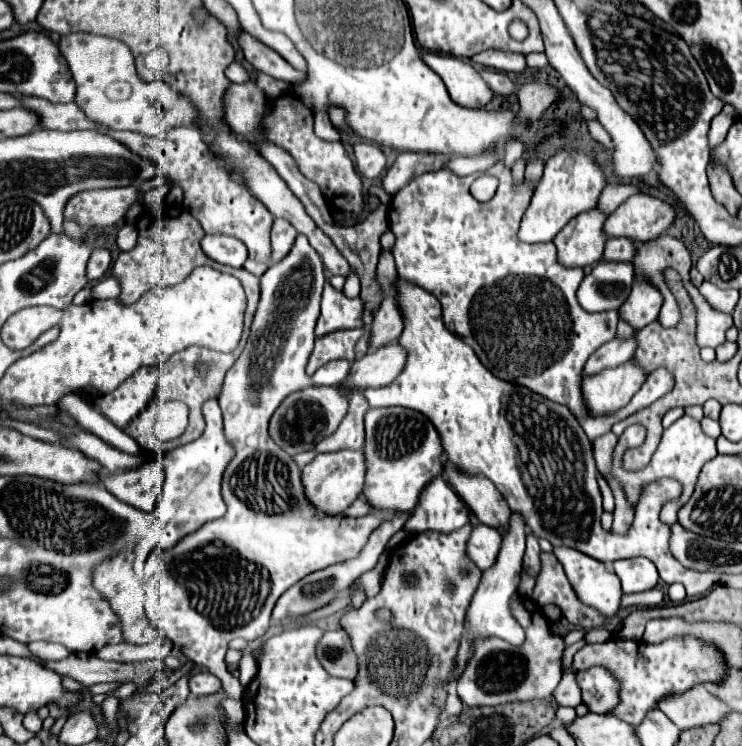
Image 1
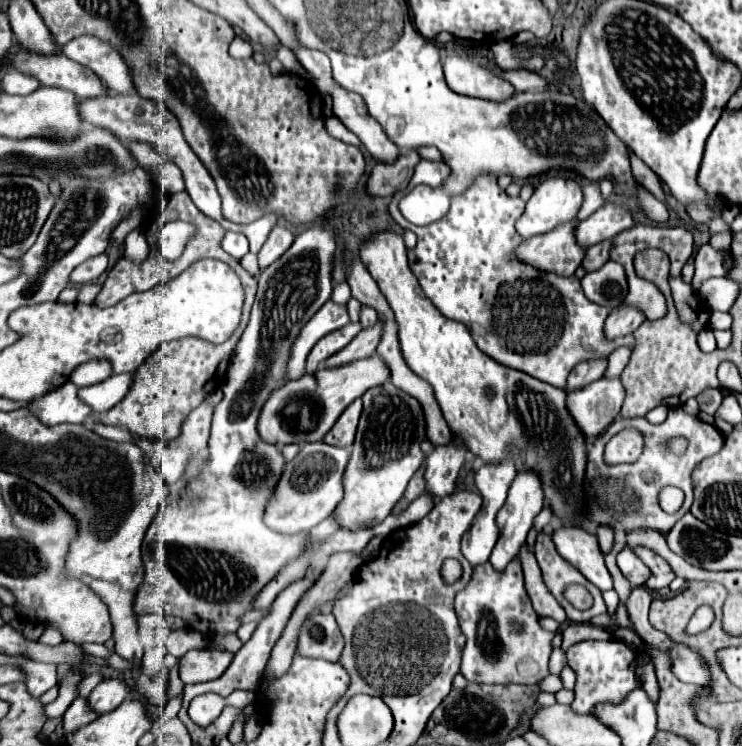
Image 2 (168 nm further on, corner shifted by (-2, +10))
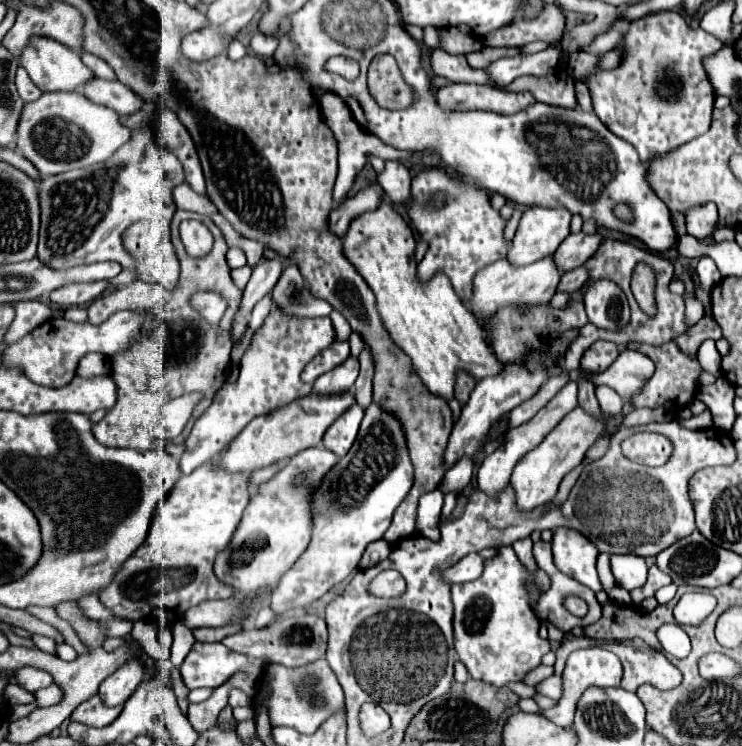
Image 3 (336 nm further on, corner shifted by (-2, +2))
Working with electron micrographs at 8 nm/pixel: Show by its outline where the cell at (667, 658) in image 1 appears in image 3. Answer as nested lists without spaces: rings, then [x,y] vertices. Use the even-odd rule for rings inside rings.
[[[587,648],[587,650],[575,650],[569,658],[567,658],[567,664],[565,664],[565,670],[563,670],[563,698],[559,698],[559,702],[549,708],[549,710],[541,710],[539,714],[545,714],[547,718],[551,718],[551,722],[555,722],[557,726],[569,726],[571,720],[573,720],[573,714],[575,714],[575,706],[577,706],[577,700],[579,696],[593,684],[593,686],[601,686],[601,688],[607,688],[607,686],[619,686],[621,682],[621,662],[615,654],[603,650],[603,648]]]

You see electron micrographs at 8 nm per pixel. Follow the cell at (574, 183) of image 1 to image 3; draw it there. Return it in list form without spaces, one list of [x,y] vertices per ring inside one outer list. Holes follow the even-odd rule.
[[[525,208],[515,238],[509,246],[507,260],[511,260],[513,266],[527,266],[539,258],[553,256],[559,244],[569,236],[569,222],[571,212],[567,208]]]

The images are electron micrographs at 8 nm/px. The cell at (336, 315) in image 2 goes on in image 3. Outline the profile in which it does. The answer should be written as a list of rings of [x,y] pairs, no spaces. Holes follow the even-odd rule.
[[[273,310],[261,328],[255,330],[247,352],[241,358],[239,380],[235,384],[223,384],[215,394],[209,410],[197,418],[185,446],[187,452],[181,456],[181,472],[191,474],[195,468],[207,464],[215,454],[223,450],[253,418],[269,414],[283,404],[311,394],[311,386],[301,382],[303,368],[331,346],[333,326],[329,318],[287,318],[281,310]]]

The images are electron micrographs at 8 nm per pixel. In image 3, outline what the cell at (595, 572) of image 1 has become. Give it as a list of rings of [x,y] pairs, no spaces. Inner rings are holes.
[[[561,526],[559,530],[553,532],[551,544],[553,544],[555,566],[563,574],[585,584],[593,592],[601,590],[601,582],[599,582],[597,570],[595,570],[599,550],[595,548],[595,544],[589,538],[585,538],[583,534],[577,534],[571,528]]]

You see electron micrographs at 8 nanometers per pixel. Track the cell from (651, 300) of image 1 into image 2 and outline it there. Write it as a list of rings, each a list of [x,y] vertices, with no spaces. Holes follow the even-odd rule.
[[[619,306],[613,308],[605,320],[605,334],[607,338],[617,338],[625,334],[633,334],[637,326],[641,326],[647,320],[647,316],[639,310],[639,306]]]

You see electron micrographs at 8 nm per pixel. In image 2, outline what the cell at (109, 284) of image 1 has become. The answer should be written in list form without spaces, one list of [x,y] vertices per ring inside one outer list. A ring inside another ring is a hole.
[[[87,284],[87,286],[81,286],[77,300],[79,300],[79,302],[89,302],[89,304],[91,304],[91,302],[97,298],[99,290],[101,290],[99,284]]]

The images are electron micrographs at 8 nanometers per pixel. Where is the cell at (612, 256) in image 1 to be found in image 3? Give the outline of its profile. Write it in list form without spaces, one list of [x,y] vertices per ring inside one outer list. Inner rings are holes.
[[[585,266],[575,268],[575,270],[563,274],[563,278],[559,280],[559,290],[557,290],[557,292],[569,292],[569,294],[571,294],[571,292],[579,290],[579,286],[583,286],[587,280],[589,280],[587,268],[585,268]]]

